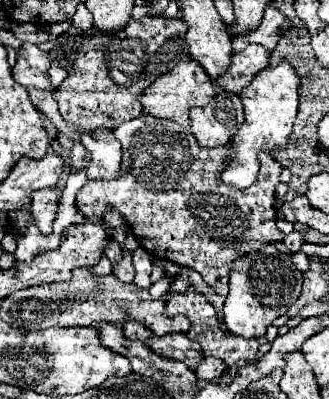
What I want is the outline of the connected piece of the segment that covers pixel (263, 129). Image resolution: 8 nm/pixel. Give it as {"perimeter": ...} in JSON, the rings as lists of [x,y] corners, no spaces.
{"perimeter":[[[282,63],[280,67],[266,67],[262,69],[248,89],[242,93],[242,105],[244,105],[244,123],[236,137],[230,141],[234,145],[234,161],[224,169],[222,179],[228,185],[234,185],[238,189],[250,187],[258,177],[258,153],[266,151],[272,153],[274,149],[282,149],[288,141],[288,135],[292,131],[296,111],[298,111],[298,89],[300,81],[296,77],[296,71],[288,67],[288,63]]]}

